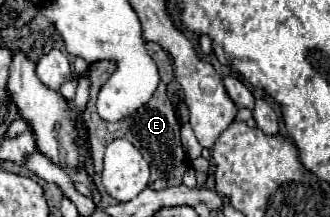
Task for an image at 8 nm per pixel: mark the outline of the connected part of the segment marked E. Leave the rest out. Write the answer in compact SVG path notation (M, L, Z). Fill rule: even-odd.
M147 43L147 51L153 57L153 61L157 63L159 75L161 75L159 87L153 93L151 101L145 103L135 115L125 117L119 123L105 123L105 119L101 119L99 113L97 113L97 109L95 109L95 99L97 99L97 93L103 87L103 83L115 71L115 63L113 61L99 61L99 63L91 65L91 99L87 103L83 119L85 119L87 131L89 131L89 143L91 143L91 157L93 157L93 163L95 163L95 175L99 175L101 169L103 169L103 151L105 151L107 143L111 143L113 139L123 137L123 139L129 139L141 151L141 155L145 157L145 161L149 161L149 165L151 165L149 187L151 189L167 189L167 187L183 183L183 175L185 175L185 171L189 167L189 161L187 161L187 155L185 155L185 151L181 147L181 139L179 139L179 127L181 127L181 123L177 119L175 105L167 97L167 85L173 79L171 57L157 43Z

